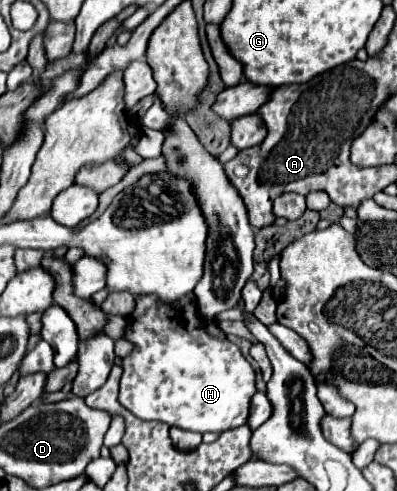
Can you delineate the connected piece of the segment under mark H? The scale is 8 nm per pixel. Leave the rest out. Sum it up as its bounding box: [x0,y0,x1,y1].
[118,293,256,433]

